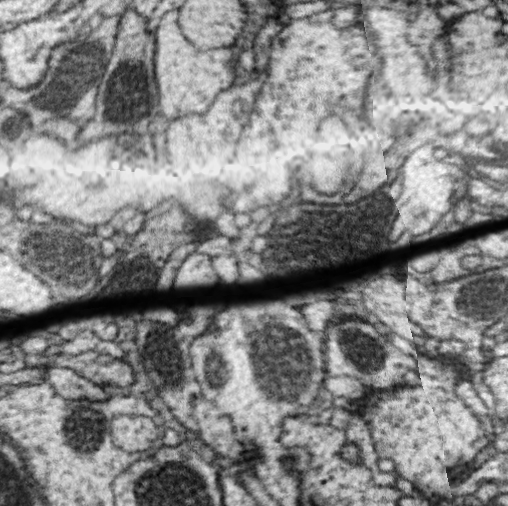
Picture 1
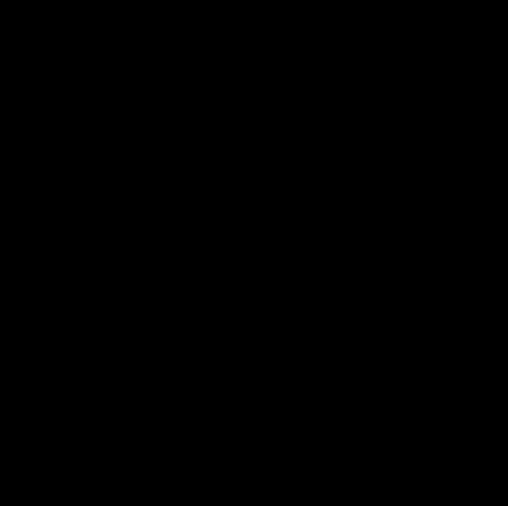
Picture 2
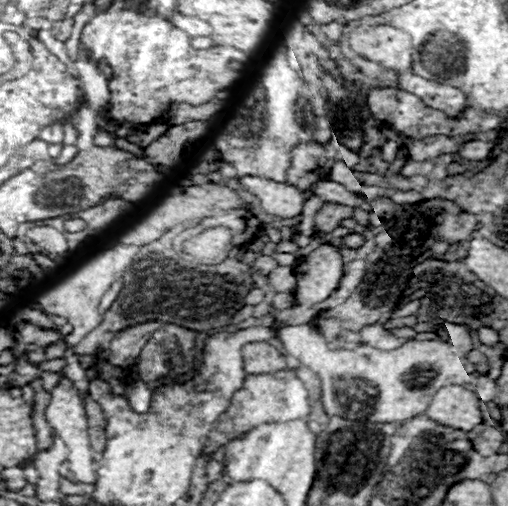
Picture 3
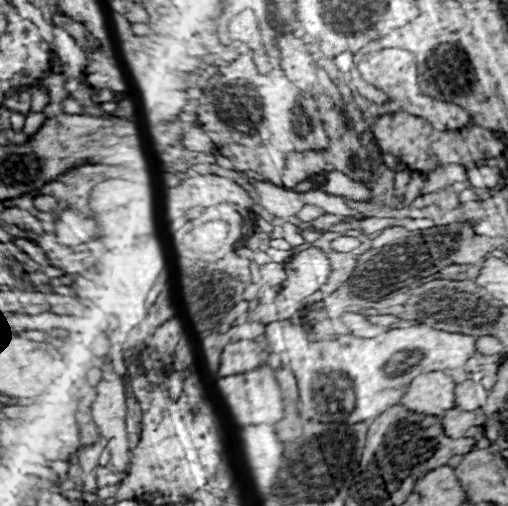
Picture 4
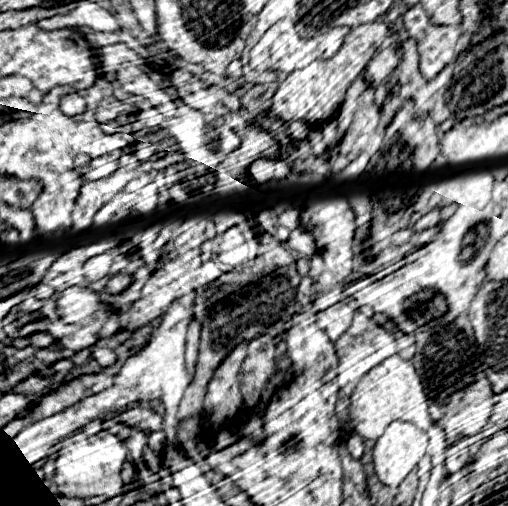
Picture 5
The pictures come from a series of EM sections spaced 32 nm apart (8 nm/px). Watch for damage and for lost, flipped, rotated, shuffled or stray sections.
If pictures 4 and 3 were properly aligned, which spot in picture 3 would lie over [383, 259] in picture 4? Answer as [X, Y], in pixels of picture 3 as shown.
[390, 260]

